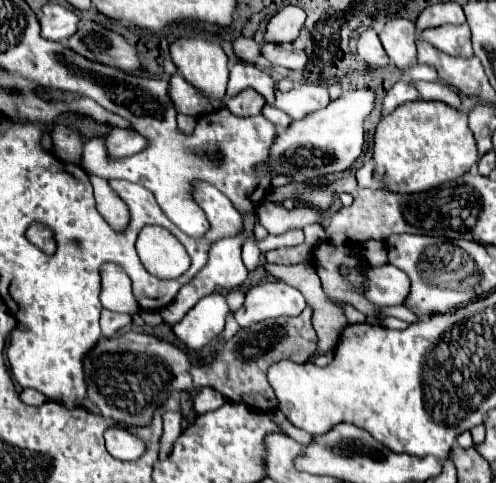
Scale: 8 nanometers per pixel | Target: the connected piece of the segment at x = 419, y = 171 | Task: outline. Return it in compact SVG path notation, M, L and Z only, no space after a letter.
M410 101L384 115L374 133L374 163L380 187L396 193L420 193L458 179L478 161L468 115L442 101Z

